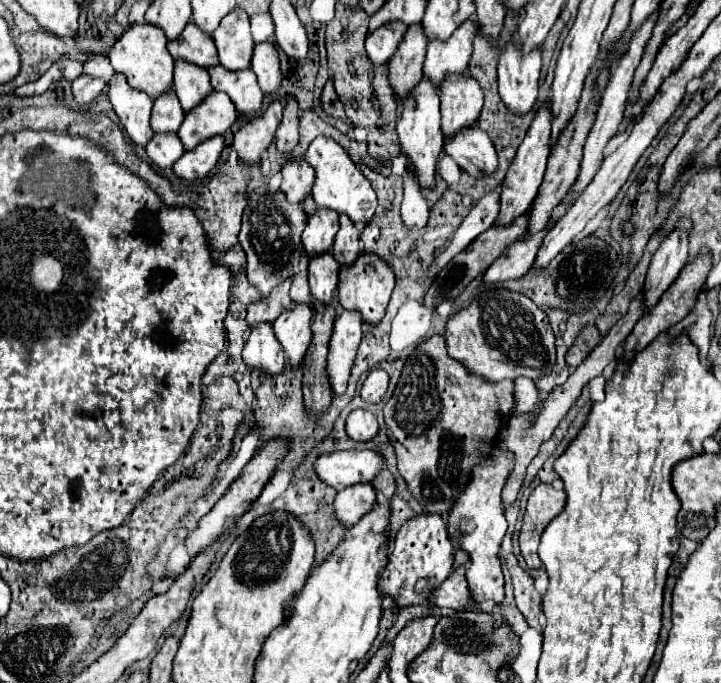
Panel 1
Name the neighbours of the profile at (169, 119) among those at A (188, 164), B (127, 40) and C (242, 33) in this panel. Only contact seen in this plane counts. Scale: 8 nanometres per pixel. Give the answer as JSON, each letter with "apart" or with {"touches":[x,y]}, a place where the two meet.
{"A":"apart","B":{"touches":[163,95]},"C":"apart"}

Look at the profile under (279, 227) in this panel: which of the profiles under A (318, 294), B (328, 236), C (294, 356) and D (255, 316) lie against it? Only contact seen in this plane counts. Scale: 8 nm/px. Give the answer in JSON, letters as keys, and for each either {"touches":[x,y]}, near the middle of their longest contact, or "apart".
{"A":{"touches":[308,281]},"B":{"touches":[302,241]},"C":{"touches":[304,304]},"D":{"touches":[277,287]}}

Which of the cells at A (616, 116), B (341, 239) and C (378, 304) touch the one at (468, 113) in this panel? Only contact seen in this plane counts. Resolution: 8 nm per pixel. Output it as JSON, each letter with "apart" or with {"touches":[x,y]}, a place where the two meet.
{"A":"apart","B":"apart","C":"apart"}

